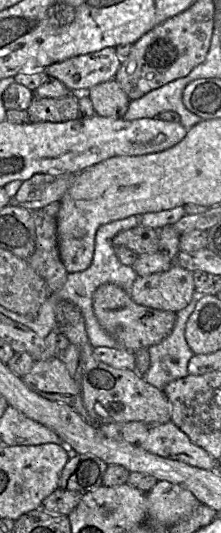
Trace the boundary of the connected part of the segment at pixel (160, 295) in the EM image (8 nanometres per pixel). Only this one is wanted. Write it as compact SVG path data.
M176 263L165 272L138 276L130 291L139 305L175 313L188 306L196 294L193 272Z

